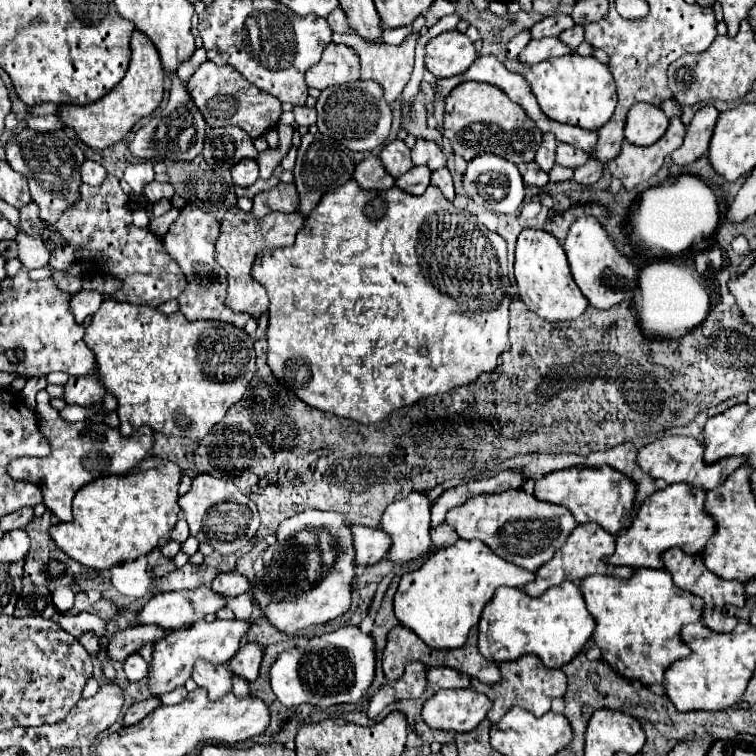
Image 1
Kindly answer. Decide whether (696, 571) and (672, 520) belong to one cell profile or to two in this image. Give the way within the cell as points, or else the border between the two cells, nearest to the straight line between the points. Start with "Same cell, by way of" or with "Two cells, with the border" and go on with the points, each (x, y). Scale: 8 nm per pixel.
Two cells, with the border (664, 568), (662, 556), (663, 553), (665, 551), (668, 551), (669, 549), (680, 547), (681, 549), (683, 549), (684, 552), (690, 554), (702, 554)

